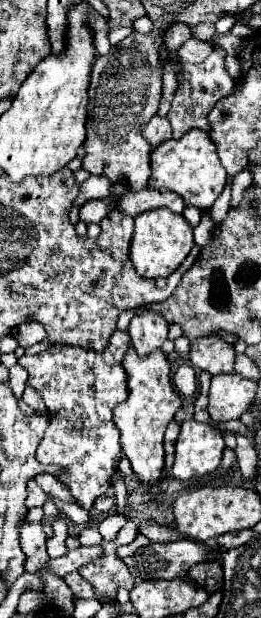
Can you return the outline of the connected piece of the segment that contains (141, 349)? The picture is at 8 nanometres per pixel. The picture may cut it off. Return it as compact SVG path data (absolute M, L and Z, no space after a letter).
M147 310L145 314L133 316L129 324L129 334L133 338L133 348L139 356L147 356L153 350L159 350L161 344L167 340L169 322L157 314Z

